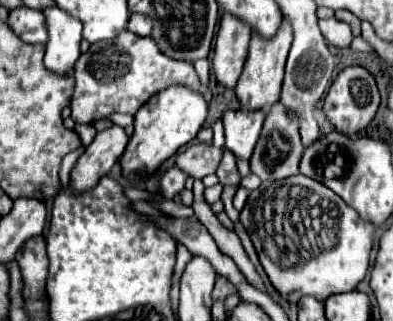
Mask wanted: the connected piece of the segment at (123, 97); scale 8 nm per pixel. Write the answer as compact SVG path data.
M126 29L112 41L98 41L98 45L90 45L90 49L80 55L80 61L76 61L74 79L76 87L70 103L70 117L74 123L92 123L106 119L112 113L134 115L156 91L162 91L170 85L184 85L200 91L200 81L192 63L166 57L158 49L156 41L134 35Z

